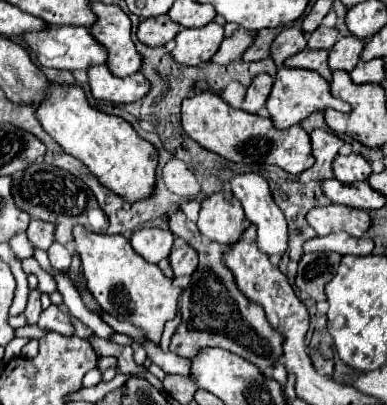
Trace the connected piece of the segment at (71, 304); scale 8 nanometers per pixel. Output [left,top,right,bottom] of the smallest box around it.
[52,275,114,339]

